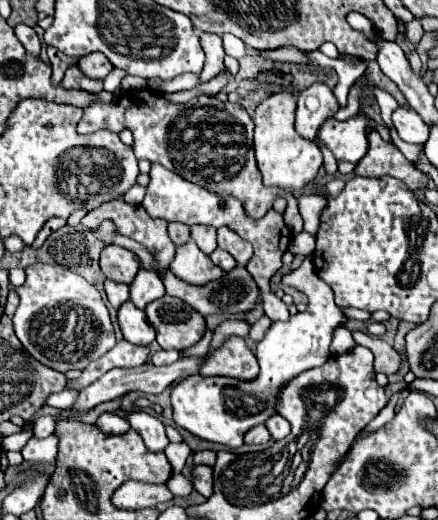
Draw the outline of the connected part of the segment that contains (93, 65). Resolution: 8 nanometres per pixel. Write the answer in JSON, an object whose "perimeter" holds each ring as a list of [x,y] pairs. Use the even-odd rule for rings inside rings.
{"perimeter":[[[89,53],[89,55],[81,57],[77,67],[91,79],[105,79],[113,71],[113,65],[109,63],[109,59],[103,53]]]}

